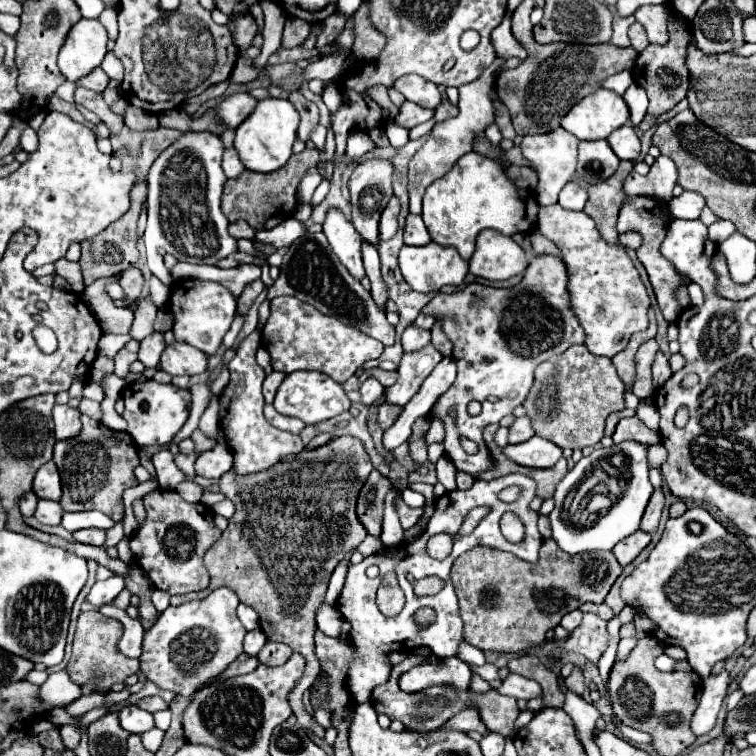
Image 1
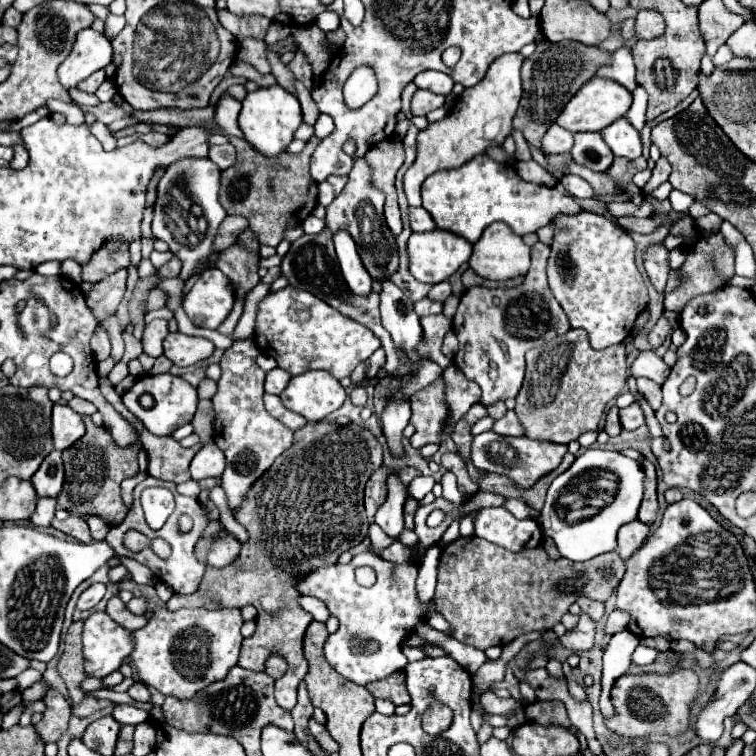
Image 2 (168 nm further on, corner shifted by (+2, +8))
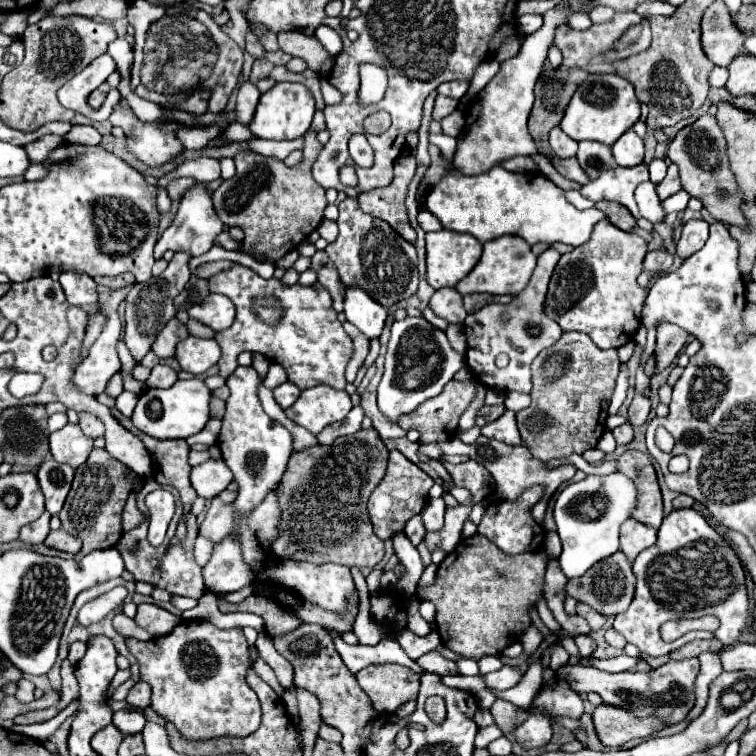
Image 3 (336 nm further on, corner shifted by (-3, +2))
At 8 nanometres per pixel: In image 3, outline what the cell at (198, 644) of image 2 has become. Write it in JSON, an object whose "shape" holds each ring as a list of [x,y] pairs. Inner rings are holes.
{"shape":[[[194,619],[182,621],[164,637],[154,637],[150,641],[126,639],[128,651],[136,657],[140,665],[140,679],[152,687],[152,709],[160,713],[166,721],[172,721],[178,731],[188,739],[210,739],[222,735],[244,737],[256,731],[260,725],[260,703],[252,689],[248,689],[246,673],[250,667],[248,643],[240,627],[218,629],[208,621]]]}

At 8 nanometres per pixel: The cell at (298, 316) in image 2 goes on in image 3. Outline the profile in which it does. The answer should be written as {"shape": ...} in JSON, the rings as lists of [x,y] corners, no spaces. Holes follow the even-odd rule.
{"shape":[[[234,265],[228,271],[222,271],[210,277],[210,291],[226,295],[236,305],[236,319],[226,329],[216,333],[216,343],[222,349],[222,357],[218,361],[220,375],[224,379],[236,369],[236,357],[242,351],[258,351],[266,359],[280,363],[286,373],[288,381],[298,385],[300,389],[308,389],[320,383],[326,383],[334,389],[346,387],[346,365],[348,357],[352,357],[352,339],[344,331],[342,323],[338,321],[336,311],[332,309],[332,299],[322,285],[282,285],[278,279],[262,279],[252,269]],[[258,297],[274,297],[282,307],[282,317],[278,323],[264,323],[258,313],[254,311],[254,303]]]}

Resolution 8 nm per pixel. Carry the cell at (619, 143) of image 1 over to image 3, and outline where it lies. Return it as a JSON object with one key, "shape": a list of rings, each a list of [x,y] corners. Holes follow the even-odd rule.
{"shape":[[[628,129],[612,145],[612,151],[614,151],[614,159],[620,167],[636,167],[644,159],[644,141],[632,129]]]}

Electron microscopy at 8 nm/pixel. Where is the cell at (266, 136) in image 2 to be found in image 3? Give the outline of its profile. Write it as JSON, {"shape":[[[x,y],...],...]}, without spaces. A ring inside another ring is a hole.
{"shape":[[[278,83],[260,97],[254,117],[248,123],[248,129],[258,139],[272,139],[272,141],[296,139],[296,137],[302,137],[310,129],[312,117],[314,117],[314,99],[310,91],[300,83]]]}

